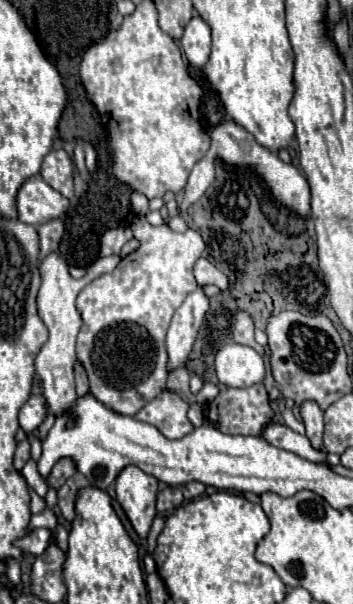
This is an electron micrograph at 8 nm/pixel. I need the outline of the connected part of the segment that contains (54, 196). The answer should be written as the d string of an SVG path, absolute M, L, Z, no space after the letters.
M40 174L30 176L20 188L16 196L16 210L18 218L26 224L40 226L52 218L62 216L70 206L60 192L50 188Z

